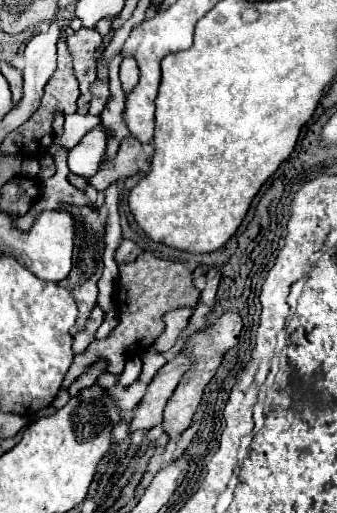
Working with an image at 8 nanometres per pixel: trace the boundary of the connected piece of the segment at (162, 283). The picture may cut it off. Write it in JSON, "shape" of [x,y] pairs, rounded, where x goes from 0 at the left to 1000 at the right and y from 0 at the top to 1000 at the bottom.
{"shape":[[[424,491],[407,507],[383,515],[353,515],[353,573],[347,573],[347,604],[353,604],[353,632],[347,639],[300,667],[276,667],[246,690],[228,690],[211,717],[193,729],[187,752],[205,756],[205,749],[258,721],[264,710],[276,710],[294,694],[323,706],[318,721],[335,729],[359,729],[371,713],[371,690],[377,686],[412,686],[424,678],[442,678],[490,643],[484,612],[537,596],[579,596],[591,585],[591,565],[573,558],[567,530],[549,515],[484,507],[454,499],[448,491]]]}

